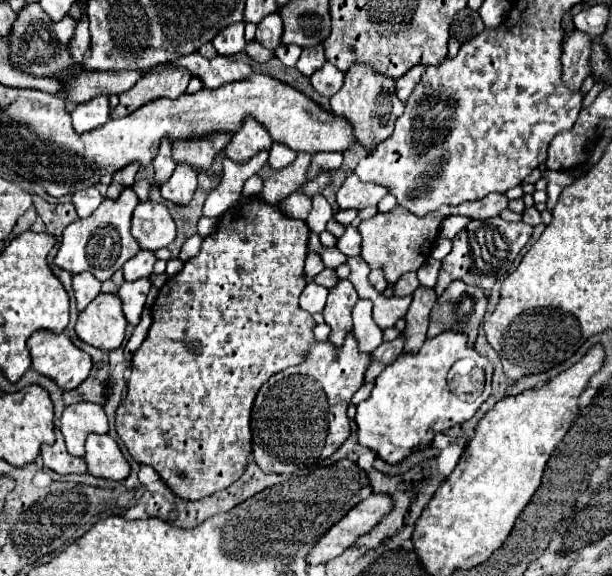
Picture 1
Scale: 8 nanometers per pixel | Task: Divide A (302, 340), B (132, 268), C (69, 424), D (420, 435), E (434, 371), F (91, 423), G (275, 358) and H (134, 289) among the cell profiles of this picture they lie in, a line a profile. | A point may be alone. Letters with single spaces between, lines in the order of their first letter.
A G
B
C F
D E
H

